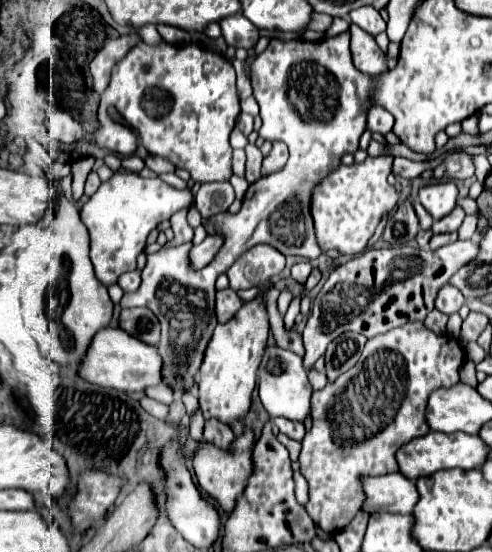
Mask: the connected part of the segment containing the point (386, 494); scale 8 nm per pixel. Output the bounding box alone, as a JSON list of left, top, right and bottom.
[362,472,418,514]

